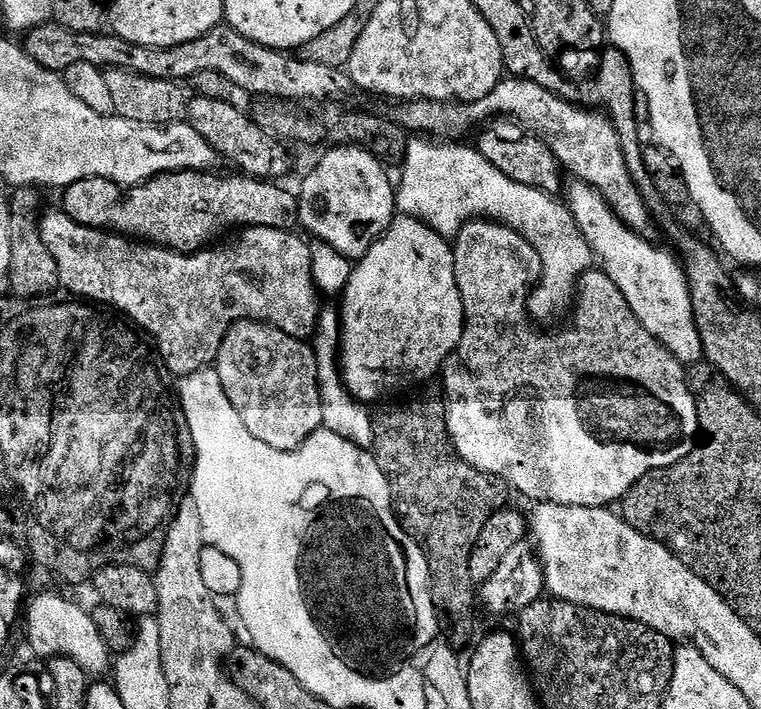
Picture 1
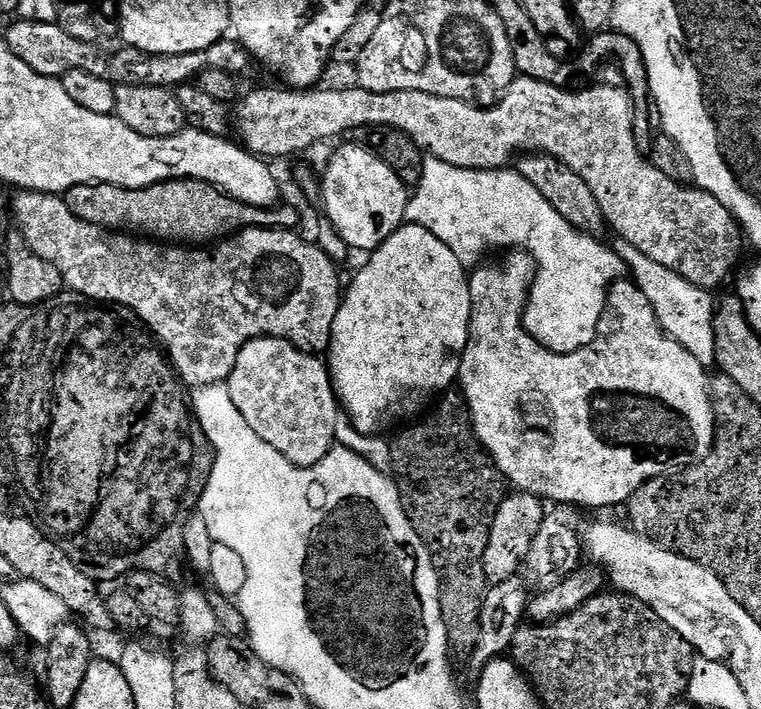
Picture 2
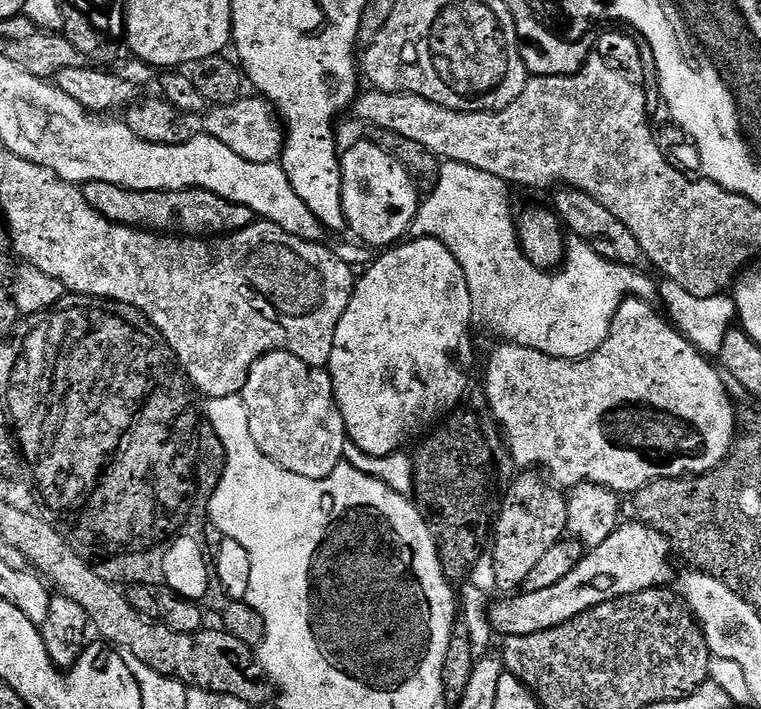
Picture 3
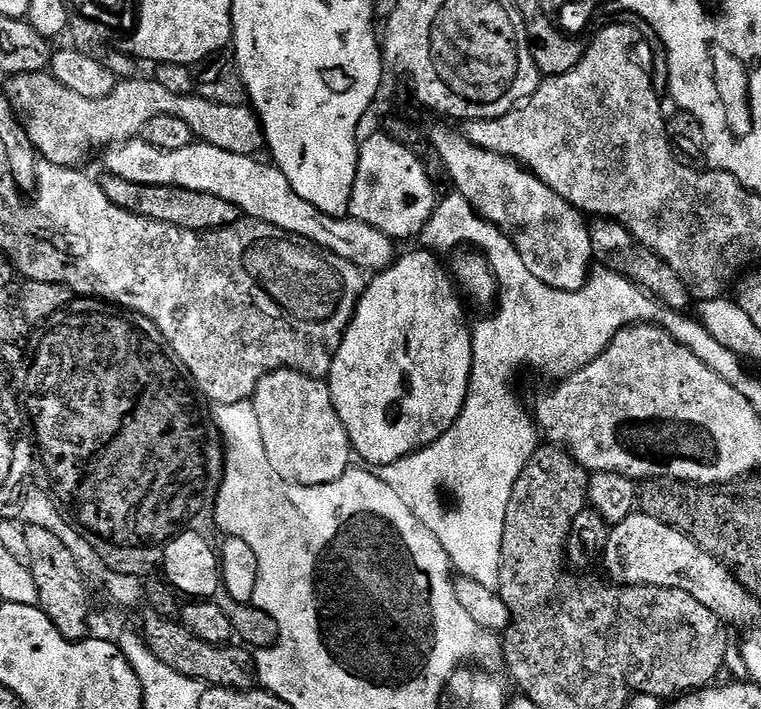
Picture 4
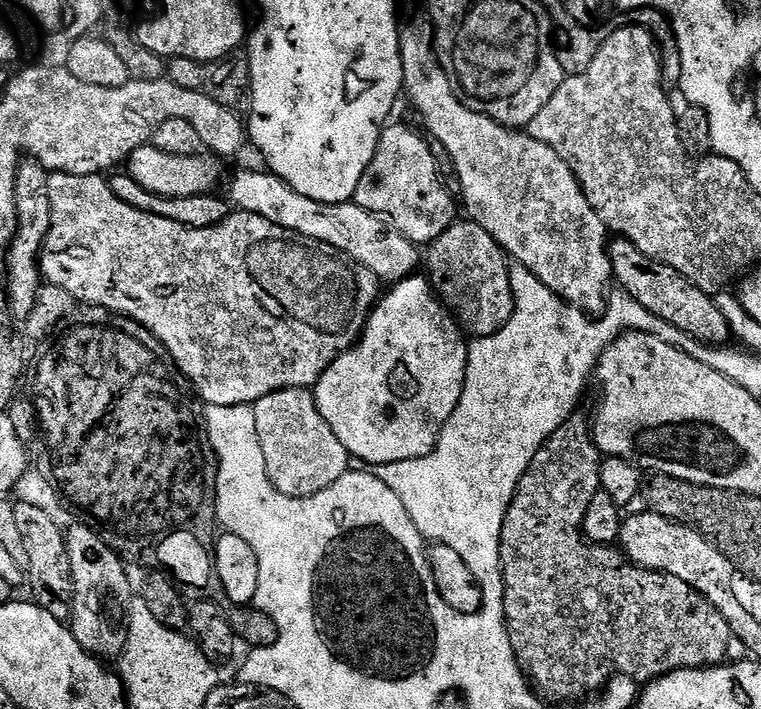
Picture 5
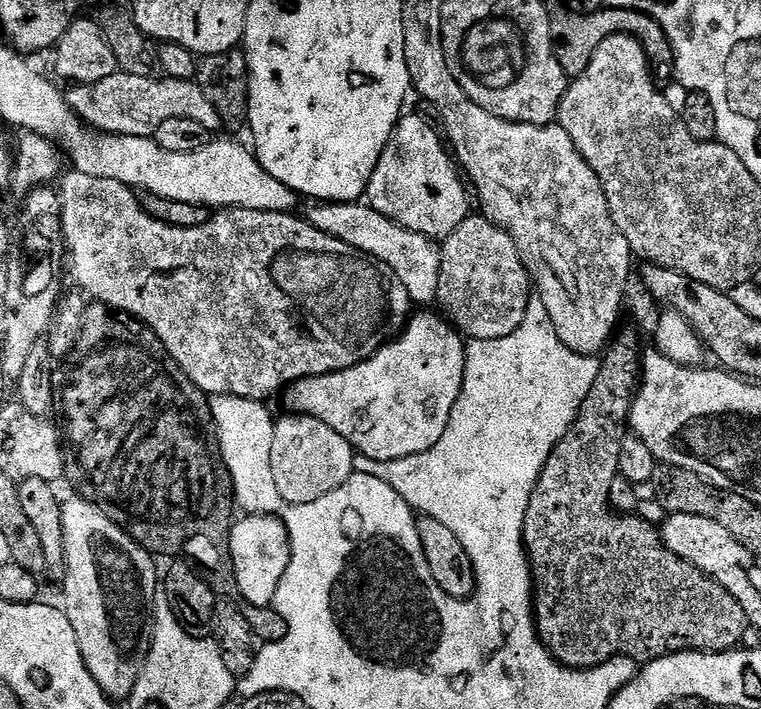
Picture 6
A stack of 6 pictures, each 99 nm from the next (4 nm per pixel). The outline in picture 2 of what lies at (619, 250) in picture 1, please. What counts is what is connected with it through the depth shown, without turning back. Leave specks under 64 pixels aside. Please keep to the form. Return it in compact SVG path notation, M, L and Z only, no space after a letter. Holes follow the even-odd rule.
M628 248L623 253L622 259L631 279L646 296L646 302L650 302L650 306L660 323L660 329L671 340L683 346L694 358L698 358L698 362L704 369L711 369L716 364L716 343L714 342L714 326L712 325L713 293L707 288L699 288L686 282L686 278L674 274L674 270L666 270L666 266L658 266L658 262L646 258L646 254L642 254L636 248Z

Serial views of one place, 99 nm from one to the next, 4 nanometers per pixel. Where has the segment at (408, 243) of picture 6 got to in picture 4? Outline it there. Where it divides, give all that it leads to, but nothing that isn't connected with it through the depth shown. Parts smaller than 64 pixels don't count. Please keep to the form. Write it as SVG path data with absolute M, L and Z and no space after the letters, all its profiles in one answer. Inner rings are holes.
M143 138L109 147L104 154L105 169L118 174L118 178L126 178L126 182L165 184L218 194L218 198L234 202L234 206L238 206L245 217L265 220L268 224L286 230L290 236L300 236L314 242L324 251L338 254L351 264L358 265L365 273L382 272L397 259L397 245L391 236L382 230L374 230L374 226L366 222L328 216L322 210L310 206L306 198L298 198L298 194L294 194L290 182L286 182L279 168L271 163L259 164L259 159L230 154L203 142L193 142L182 150L163 152L150 146Z

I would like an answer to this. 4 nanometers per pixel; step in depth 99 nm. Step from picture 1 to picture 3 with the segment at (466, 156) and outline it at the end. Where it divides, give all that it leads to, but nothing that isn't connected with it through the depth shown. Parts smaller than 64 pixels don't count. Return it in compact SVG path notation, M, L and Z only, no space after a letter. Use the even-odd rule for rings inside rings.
M445 160L440 166L438 186L434 186L434 190L423 197L414 222L408 228L409 237L431 238L442 242L446 250L458 258L458 266L462 266L462 274L466 274L466 286L472 299L472 323L477 329L497 332L501 341L533 348L555 360L581 360L584 356L594 354L602 342L606 342L614 314L618 314L618 306L622 306L627 296L649 302L657 299L657 281L643 276L643 271L612 264L602 258L602 254L594 254L590 246L579 242L567 245L564 262L559 270L534 267L520 249L518 224L514 212L512 216L508 192L509 185L494 178L494 174Z

